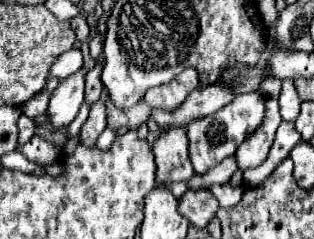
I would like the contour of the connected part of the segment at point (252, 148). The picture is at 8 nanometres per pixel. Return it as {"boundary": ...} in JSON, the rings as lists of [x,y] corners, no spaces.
{"boundary":[[[266,97],[264,103],[266,103],[264,123],[236,151],[240,171],[244,171],[248,167],[256,167],[266,159],[266,155],[272,147],[276,130],[282,122],[278,101]]]}

